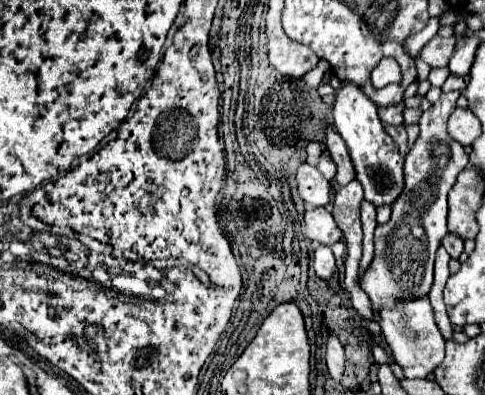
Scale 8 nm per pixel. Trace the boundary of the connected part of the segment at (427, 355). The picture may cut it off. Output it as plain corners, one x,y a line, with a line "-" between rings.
421,297
411,303
399,303
395,309
381,311
381,329
385,341
393,349
395,361
403,367
407,379
423,379
427,377
437,365
441,365
445,357
445,339
433,319
433,309
427,297

